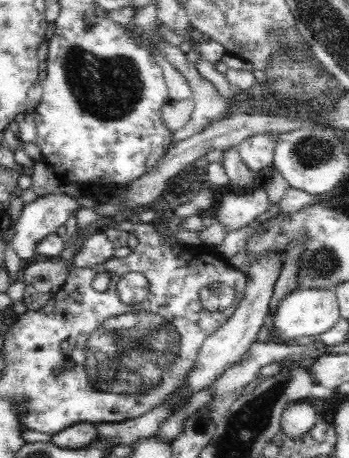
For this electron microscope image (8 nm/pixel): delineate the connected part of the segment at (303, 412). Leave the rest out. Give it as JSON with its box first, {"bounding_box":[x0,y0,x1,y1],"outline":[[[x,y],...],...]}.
{"bounding_box":[280,402,318,441],"outline":[[[307,402],[291,403],[284,409],[280,421],[280,436],[297,441],[316,424],[318,417],[315,408]]]}

